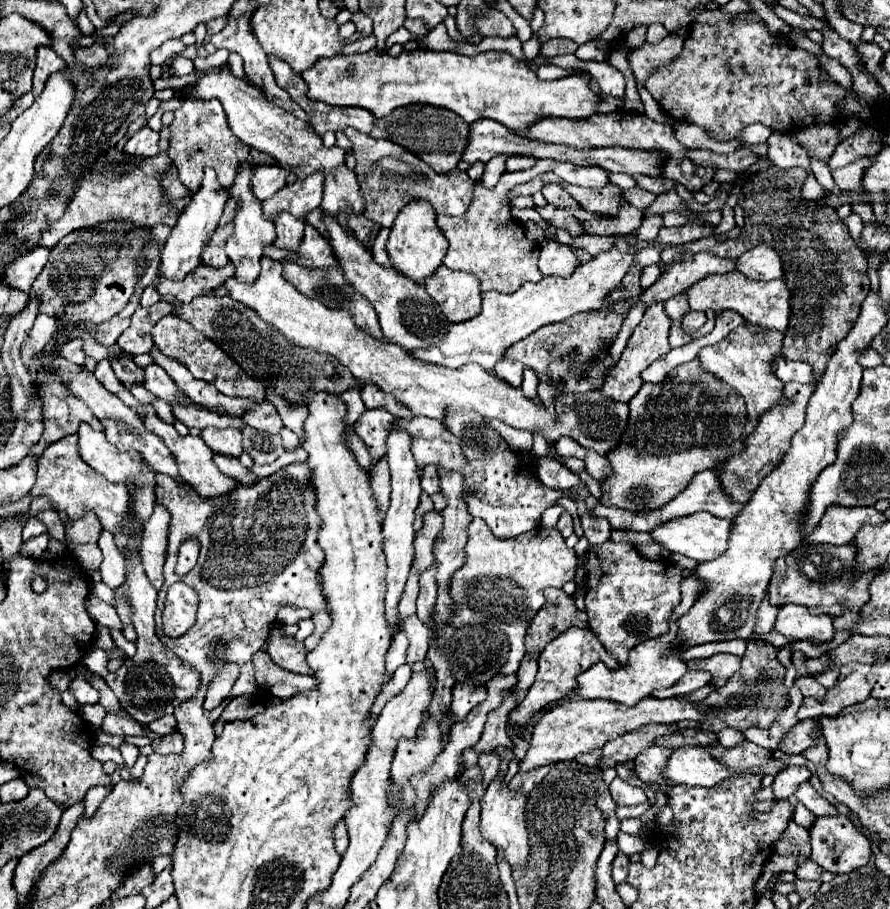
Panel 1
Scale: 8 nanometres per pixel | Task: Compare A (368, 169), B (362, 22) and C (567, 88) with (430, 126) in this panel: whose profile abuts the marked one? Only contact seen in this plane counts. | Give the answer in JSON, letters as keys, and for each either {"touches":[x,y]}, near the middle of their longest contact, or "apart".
{"A":{"touches":[412,153]},"B":"apart","C":{"touches":[430,105]}}

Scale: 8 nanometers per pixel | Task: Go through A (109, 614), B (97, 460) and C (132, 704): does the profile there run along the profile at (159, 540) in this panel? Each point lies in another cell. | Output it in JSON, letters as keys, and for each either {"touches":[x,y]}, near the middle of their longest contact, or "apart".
{"A":"apart","B":{"touches":[149,519]},"C":{"touches":[146,575]}}

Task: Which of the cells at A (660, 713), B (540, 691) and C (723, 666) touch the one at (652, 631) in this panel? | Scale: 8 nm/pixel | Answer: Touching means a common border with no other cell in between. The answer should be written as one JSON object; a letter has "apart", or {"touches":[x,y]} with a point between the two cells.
{"A":"apart","B":{"touches":[603,645]},"C":"apart"}

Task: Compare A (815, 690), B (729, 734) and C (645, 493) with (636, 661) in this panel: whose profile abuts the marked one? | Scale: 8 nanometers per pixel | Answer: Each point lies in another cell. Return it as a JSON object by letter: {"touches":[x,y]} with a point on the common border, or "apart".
{"A":"apart","B":"apart","C":"apart"}

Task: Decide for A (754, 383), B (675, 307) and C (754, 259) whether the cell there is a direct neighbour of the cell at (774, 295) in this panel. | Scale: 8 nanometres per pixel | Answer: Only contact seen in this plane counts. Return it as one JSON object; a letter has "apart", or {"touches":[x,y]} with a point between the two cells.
{"A":{"touches":[764,326]},"B":{"touches":[687,301]},"C":{"touches":[756,279]}}

